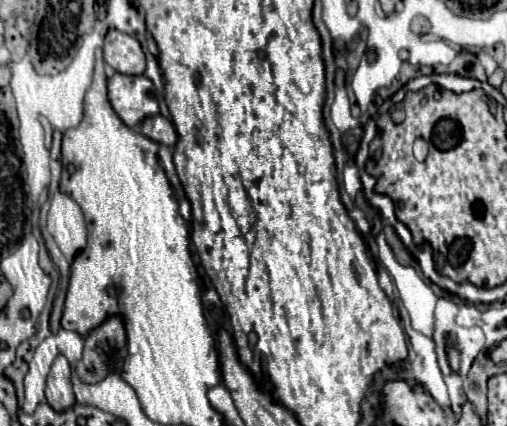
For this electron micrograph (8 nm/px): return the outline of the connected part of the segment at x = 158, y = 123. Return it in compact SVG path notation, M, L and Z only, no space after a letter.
M155 114L149 116L141 122L141 132L155 140L157 144L165 144L165 146L175 146L177 142L177 130L173 126L173 122L169 118L165 118L163 114Z

